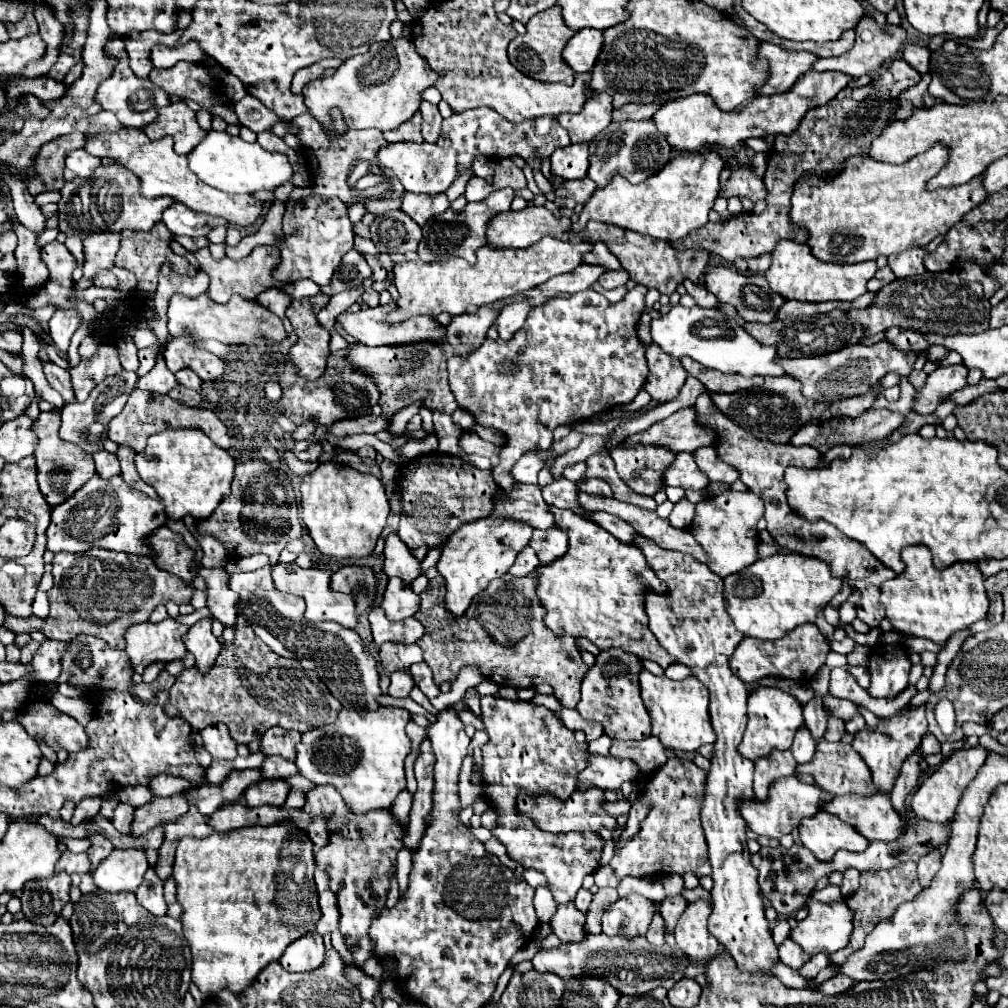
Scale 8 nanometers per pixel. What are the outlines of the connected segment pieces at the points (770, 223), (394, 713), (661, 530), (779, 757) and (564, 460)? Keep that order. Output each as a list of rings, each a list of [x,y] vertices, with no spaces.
[[[895,59],[891,67],[883,75],[873,77],[869,85],[859,89],[845,87],[827,105],[811,109],[803,117],[795,133],[775,135],[775,143],[767,155],[767,171],[763,175],[763,183],[767,187],[767,209],[763,213],[759,215],[741,213],[741,215],[729,217],[727,221],[717,221],[717,223],[709,221],[707,225],[703,225],[701,229],[695,229],[693,233],[689,233],[689,237],[679,239],[673,245],[677,249],[705,249],[713,255],[733,261],[735,257],[749,259],[763,253],[771,253],[781,239],[805,241],[807,231],[801,227],[795,227],[789,219],[791,193],[795,189],[795,183],[801,177],[805,177],[805,173],[819,175],[819,177],[833,177],[835,173],[841,173],[849,157],[867,155],[871,141],[879,137],[881,131],[891,121],[895,121],[893,113],[895,113],[895,107],[899,105],[899,93],[903,89],[917,85],[919,81],[921,81],[919,71],[915,71],[907,61]]]
[[[379,707],[377,711],[347,711],[333,725],[311,729],[301,735],[295,763],[299,773],[315,785],[333,785],[353,813],[391,807],[395,797],[405,789],[403,761],[411,751],[405,733],[409,711],[399,707]]]
[[[581,493],[581,505],[585,505],[585,509],[589,511],[607,511],[621,517],[623,521],[631,523],[637,533],[649,537],[661,549],[691,553],[695,559],[705,561],[705,553],[701,553],[701,547],[697,545],[697,541],[693,541],[693,535],[687,529],[671,527],[669,519],[661,519],[655,511],[647,511],[617,499],[591,497],[587,493]]]
[[[773,753],[773,757],[761,757],[755,761],[755,797],[757,801],[767,801],[769,787],[777,777],[793,775],[797,761],[791,753]]]
[[[601,435],[585,437],[575,449],[571,449],[571,451],[567,451],[565,455],[561,455],[561,457],[555,459],[555,463],[553,463],[553,467],[551,467],[551,475],[553,475],[555,479],[563,477],[563,469],[565,469],[567,465],[585,461],[589,455],[593,455],[593,453],[597,453],[601,447],[605,447],[605,445],[607,445],[607,439],[609,439],[609,437],[601,437]]]

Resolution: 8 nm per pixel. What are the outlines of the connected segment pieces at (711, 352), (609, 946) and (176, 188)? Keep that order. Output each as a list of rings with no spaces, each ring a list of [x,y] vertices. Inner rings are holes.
[[[673,305],[673,309],[663,315],[661,319],[653,319],[651,321],[651,335],[653,341],[669,355],[673,357],[691,357],[695,361],[699,361],[701,365],[705,365],[707,369],[717,369],[721,373],[735,373],[741,377],[781,377],[785,375],[785,371],[777,365],[777,349],[773,349],[773,345],[761,345],[757,339],[753,339],[743,327],[733,323],[731,331],[725,331],[727,335],[715,337],[715,339],[703,339],[699,333],[695,333],[697,325],[705,325],[711,321],[721,321],[727,323],[727,315],[721,309],[701,309],[701,307],[683,307],[683,305]]]
[[[589,935],[581,943],[563,943],[553,949],[541,949],[533,957],[535,971],[549,971],[563,977],[601,977],[609,981],[621,995],[643,995],[645,991],[651,991],[655,987],[671,989],[679,979],[685,977],[685,971],[689,967],[689,957],[677,949],[669,947],[667,943],[663,947],[653,947],[647,937],[609,937],[609,935]]]
[[[125,127],[117,133],[103,131],[97,135],[87,135],[85,151],[97,155],[97,157],[113,157],[119,165],[125,165],[129,171],[133,171],[141,179],[141,193],[145,197],[159,197],[169,195],[175,201],[181,201],[183,205],[189,205],[189,209],[195,209],[199,213],[217,215],[223,217],[231,225],[249,227],[257,221],[261,215],[261,201],[253,195],[227,195],[223,191],[217,191],[209,185],[205,185],[187,163],[185,155],[177,155],[173,151],[173,137],[161,137],[161,139],[149,139],[141,129]]]

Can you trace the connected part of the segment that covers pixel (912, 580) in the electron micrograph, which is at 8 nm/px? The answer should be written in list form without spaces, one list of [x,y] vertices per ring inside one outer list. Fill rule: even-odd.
[[[921,545],[907,547],[901,557],[907,565],[907,571],[881,585],[881,605],[885,607],[887,619],[895,629],[945,645],[951,635],[987,617],[989,597],[985,591],[983,573],[977,569],[977,565],[957,563],[949,569],[937,571],[931,563],[929,549]]]

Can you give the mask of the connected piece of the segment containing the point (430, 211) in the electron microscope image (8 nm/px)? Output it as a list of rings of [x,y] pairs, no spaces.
[[[405,193],[401,209],[417,223],[417,225],[425,225],[431,217],[441,215],[447,207],[447,197],[425,197],[425,195],[417,195],[417,193]]]

